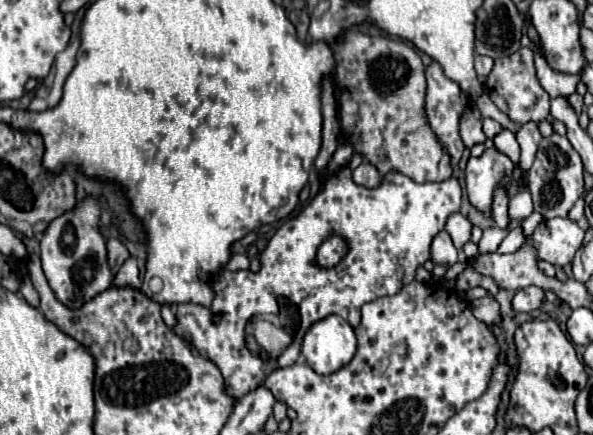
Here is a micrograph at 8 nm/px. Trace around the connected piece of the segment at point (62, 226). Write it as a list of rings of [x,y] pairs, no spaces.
[[[88,196],[82,202],[78,202],[76,210],[58,216],[48,226],[40,240],[40,258],[46,280],[54,290],[56,298],[70,310],[80,308],[96,294],[112,286],[112,272],[106,262],[106,242],[98,232],[96,226],[98,220],[100,220],[98,200]]]

